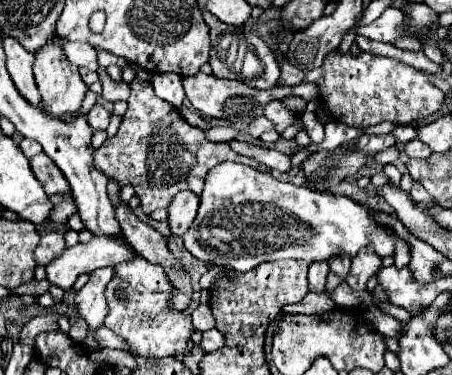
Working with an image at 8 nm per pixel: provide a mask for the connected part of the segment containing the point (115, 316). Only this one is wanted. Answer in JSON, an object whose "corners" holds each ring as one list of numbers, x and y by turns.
{"corners":[[141,257,117,265,113,279,105,287,105,297,109,305,105,327,123,337,135,355,145,359,165,359,187,353,187,345,195,333,195,327,187,311,173,309,173,283,163,267,157,267]]}

